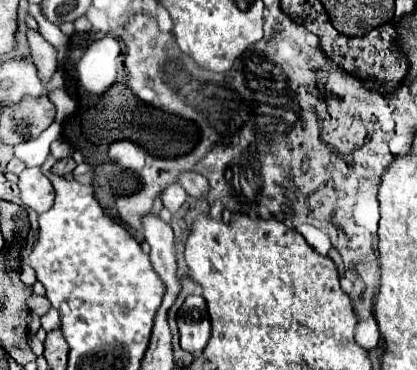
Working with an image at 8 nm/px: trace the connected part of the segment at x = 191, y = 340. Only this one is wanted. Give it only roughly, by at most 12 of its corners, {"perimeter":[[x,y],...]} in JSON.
{"perimeter":[[191,294],[177,316],[181,348],[201,352],[211,338],[203,296]]}

